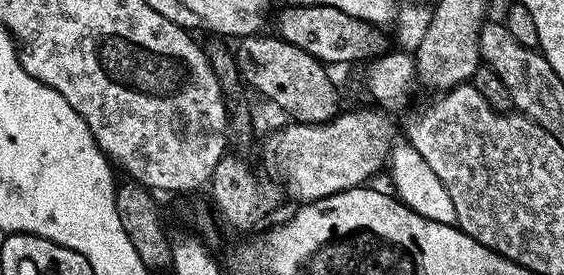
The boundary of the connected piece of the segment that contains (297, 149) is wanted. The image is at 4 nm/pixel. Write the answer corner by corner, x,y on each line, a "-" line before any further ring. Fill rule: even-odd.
359,108
357,110
353,110
351,112
346,112
346,110
340,111
335,115
332,119
328,119
325,122
318,123
296,123
289,122
286,123
287,126
285,128
279,128
271,133
269,133
265,140
261,144
261,158
268,170
269,173
275,174
287,182
290,190
299,198
298,201
302,203
315,202
318,199
328,198
329,195
336,194
341,190
351,190
354,187
366,185
369,182
369,178
373,177
375,173
383,171
386,169
386,166
389,162
389,151
387,152
387,148
389,146
389,138
391,136
391,132
393,130
393,122
391,120
392,115
387,113
385,110
381,108

